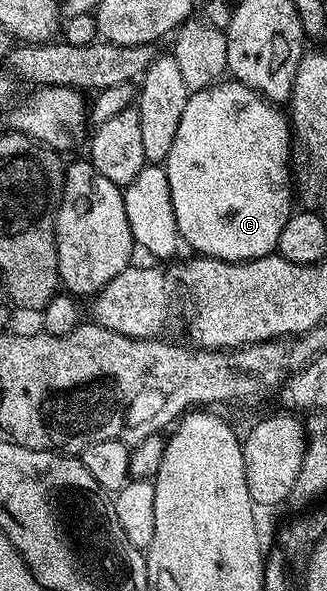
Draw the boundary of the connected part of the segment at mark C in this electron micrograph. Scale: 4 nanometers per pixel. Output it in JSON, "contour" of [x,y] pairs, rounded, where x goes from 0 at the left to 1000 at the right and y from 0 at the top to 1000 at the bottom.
{"contour":[[[682,134],[661,144],[581,159],[575,181],[563,181],[563,201],[550,201],[550,215],[538,215],[538,237],[526,242],[526,255],[514,255],[502,284],[514,296],[514,316],[526,316],[526,357],[538,357],[547,403],[566,413],[572,408],[596,430],[657,435],[667,442],[768,442],[823,435],[847,423],[856,391],[869,391],[869,377],[881,377],[893,359],[890,206],[878,193],[850,184],[859,183],[795,162],[780,151],[713,134]]]}

